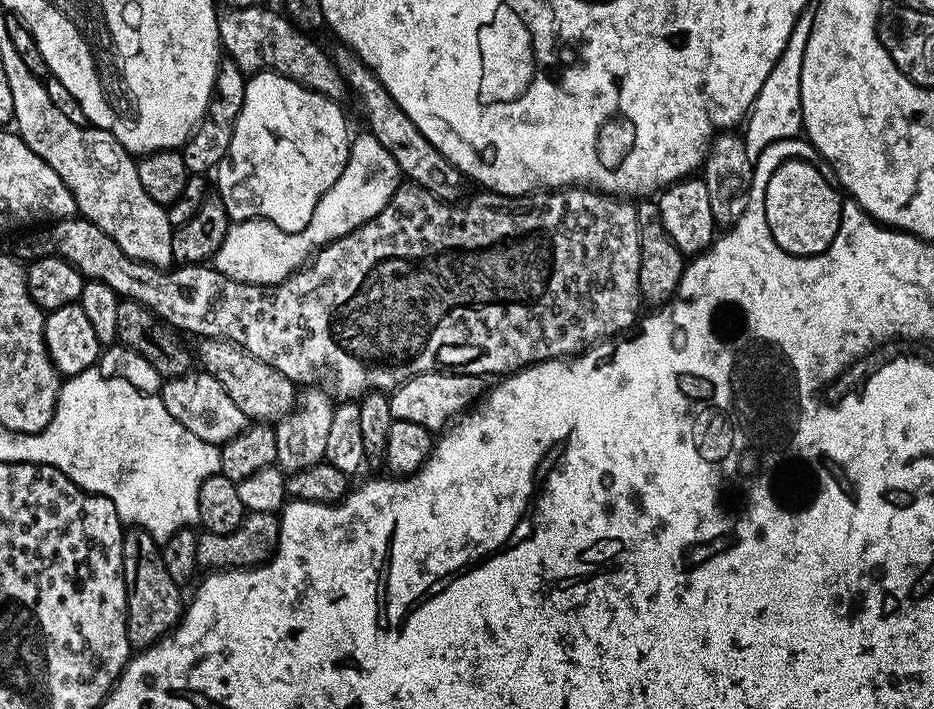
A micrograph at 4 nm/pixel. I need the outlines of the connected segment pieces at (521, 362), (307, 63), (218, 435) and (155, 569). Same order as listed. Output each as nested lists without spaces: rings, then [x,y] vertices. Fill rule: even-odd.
[[[411,182],[401,183],[390,198],[390,202],[377,216],[370,218],[370,222],[350,230],[350,234],[321,248],[311,257],[309,263],[293,272],[281,284],[243,284],[237,280],[228,280],[218,269],[207,263],[182,264],[165,270],[156,268],[153,264],[144,264],[140,260],[131,260],[120,249],[118,242],[114,242],[114,238],[106,234],[106,230],[94,226],[94,222],[85,220],[79,215],[61,218],[51,226],[45,227],[48,229],[33,244],[28,240],[22,241],[18,256],[24,262],[33,259],[34,253],[41,256],[61,256],[66,262],[70,262],[70,266],[74,266],[83,274],[85,281],[97,280],[110,286],[110,290],[114,290],[117,297],[133,300],[146,306],[165,324],[181,333],[182,331],[193,332],[196,338],[215,338],[237,344],[251,356],[266,362],[266,366],[290,378],[297,385],[311,385],[315,381],[312,379],[319,372],[328,372],[329,378],[332,379],[331,391],[337,397],[340,395],[340,398],[363,398],[369,394],[379,393],[381,390],[395,390],[418,374],[437,370],[455,370],[460,374],[481,378],[487,377],[487,372],[511,374],[522,368],[529,368],[531,364],[540,364],[544,360],[578,356],[588,348],[593,348],[595,344],[627,333],[637,323],[641,315],[640,308],[642,309],[638,286],[640,247],[638,246],[636,204],[631,199],[613,196],[587,186],[569,186],[563,190],[541,190],[529,192],[527,196],[500,196],[496,192],[487,190],[480,190],[477,193],[477,196],[467,197],[468,204],[461,203],[457,206],[447,200],[439,200],[434,194],[422,190],[422,186]]]
[[[267,6],[259,8],[225,7],[218,16],[220,47],[246,74],[267,72],[282,74],[310,90],[331,100],[343,101],[346,96],[344,77],[334,63],[333,57],[315,44],[311,35],[293,26],[287,16]]]
[[[193,370],[184,376],[175,376],[173,380],[164,380],[158,395],[169,414],[179,424],[186,426],[190,434],[217,446],[223,446],[227,440],[233,440],[250,423],[242,410],[234,406],[230,394],[222,390],[222,382],[218,382],[218,378],[203,370]]]
[[[129,527],[124,533],[124,585],[128,591],[128,643],[133,649],[151,648],[156,641],[169,635],[182,619],[182,600],[180,604],[181,585],[166,574],[166,562],[160,553],[161,545],[144,528]]]

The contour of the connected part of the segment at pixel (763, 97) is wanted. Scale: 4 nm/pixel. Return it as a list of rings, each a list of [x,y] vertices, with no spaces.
[[[806,10],[796,20],[795,28],[787,40],[786,50],[779,56],[774,69],[762,84],[758,98],[752,104],[744,130],[744,145],[746,156],[755,163],[761,156],[762,150],[775,141],[795,139],[803,129],[803,116],[801,115],[801,70],[802,59],[806,50],[806,41],[810,34],[810,26],[813,25],[812,12]]]

